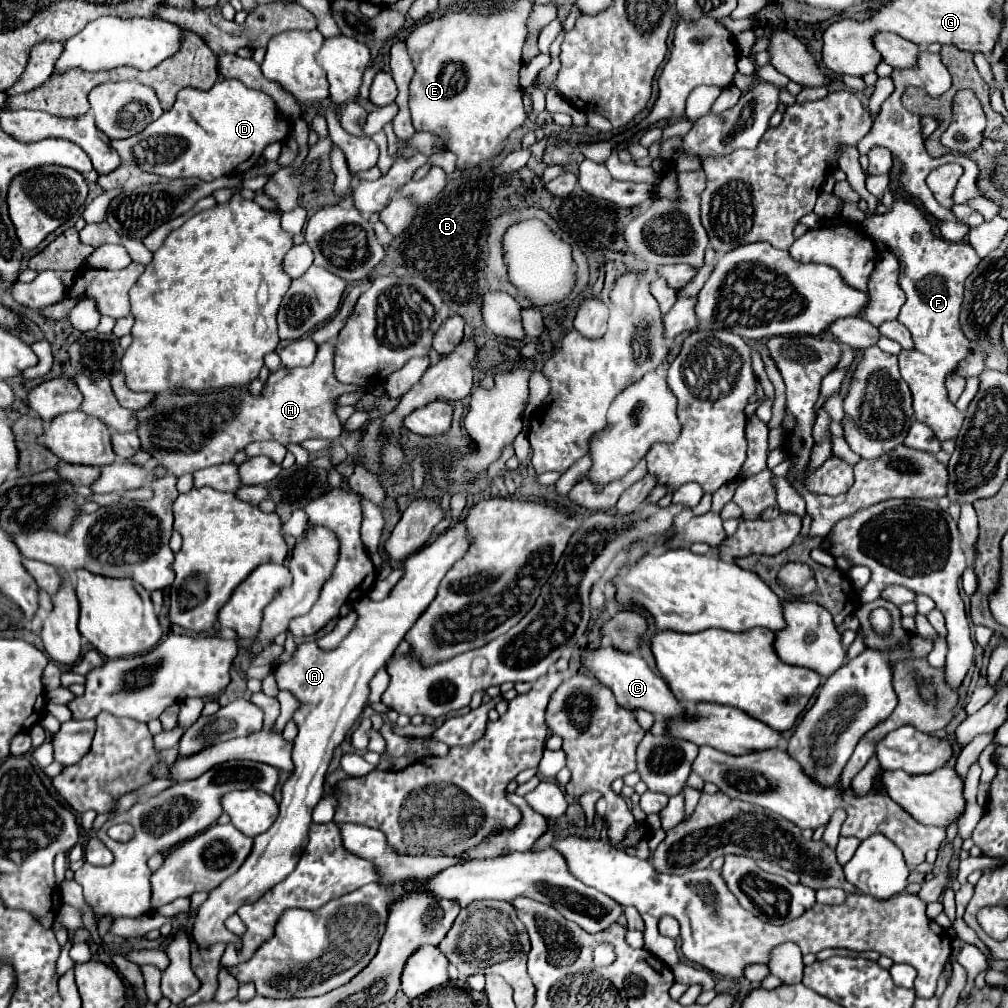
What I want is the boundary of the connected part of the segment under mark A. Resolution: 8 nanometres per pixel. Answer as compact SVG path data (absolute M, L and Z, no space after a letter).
M462 517L456 525L440 533L432 545L422 547L404 561L404 575L386 599L376 603L364 597L354 603L358 621L336 649L320 649L316 641L300 643L292 659L274 667L278 689L290 691L300 701L300 707L292 715L294 723L298 725L298 735L292 749L294 771L282 785L280 815L274 825L254 839L252 853L244 865L232 877L222 881L220 887L216 887L198 909L192 925L192 941L198 949L206 949L214 943L234 943L238 937L226 931L224 921L234 915L240 905L258 901L268 889L284 881L294 871L302 851L308 845L312 811L324 795L324 777L332 761L332 753L346 739L364 707L368 705L372 677L388 663L406 631L436 597L440 581L448 569L452 569L452 565L466 555L470 545L472 535L466 529L466 517Z

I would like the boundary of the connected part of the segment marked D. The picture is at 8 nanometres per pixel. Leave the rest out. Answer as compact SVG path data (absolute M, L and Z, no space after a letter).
M238 79L218 81L210 91L182 89L172 109L150 123L136 137L112 141L120 159L140 171L158 175L184 173L214 181L224 175L242 173L258 163L266 145L288 138L289 119L278 119L278 109L270 95L246 87Z

